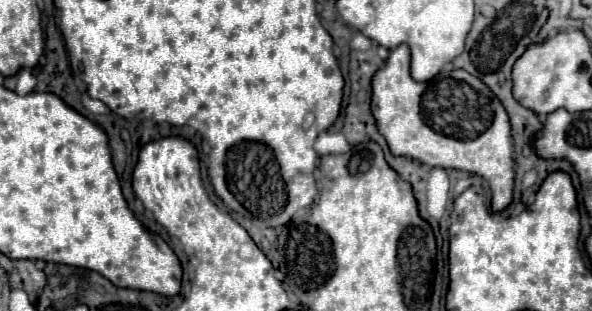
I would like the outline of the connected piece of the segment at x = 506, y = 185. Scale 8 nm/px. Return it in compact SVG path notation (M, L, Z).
M400 44L390 50L390 56L372 78L370 110L392 156L406 156L428 166L464 170L486 178L492 190L492 210L496 212L512 202L514 160L508 114L476 76L466 70L448 70L448 78L416 82L410 76L410 50Z

